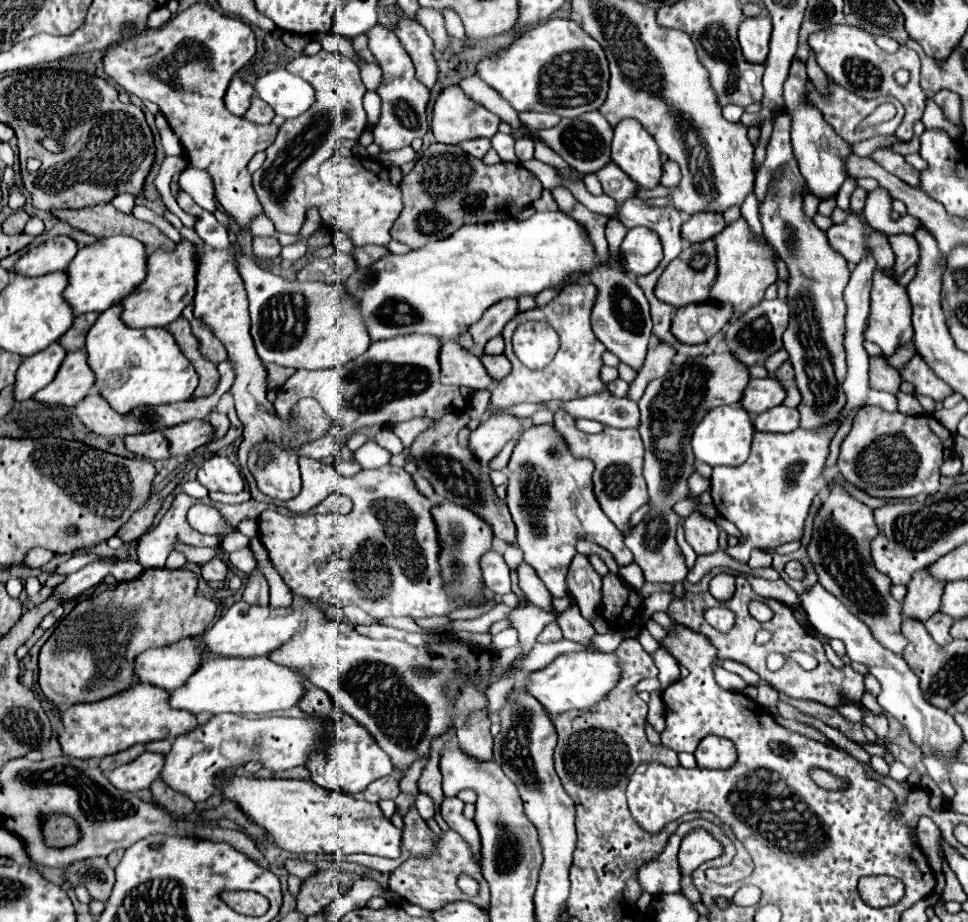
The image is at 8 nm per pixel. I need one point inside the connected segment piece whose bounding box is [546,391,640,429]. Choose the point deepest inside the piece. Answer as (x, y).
(614, 412)

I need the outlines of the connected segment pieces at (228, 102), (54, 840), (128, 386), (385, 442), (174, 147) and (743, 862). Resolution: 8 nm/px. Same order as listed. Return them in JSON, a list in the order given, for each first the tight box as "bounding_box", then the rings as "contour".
[{"bounding_box":[224,75,252,115],"contour":[[[238,75],[232,77],[228,91],[224,95],[224,105],[230,113],[234,115],[244,115],[250,107],[250,97],[252,97],[252,85],[248,85],[246,81],[242,81]]]},{"bounding_box":[42,815,80,847],"contour":[[[52,815],[52,817],[48,817],[42,829],[44,829],[44,837],[46,837],[48,845],[52,845],[52,847],[72,845],[80,837],[78,825],[66,815]]]},{"bounding_box":[86,305,198,415],"contour":[[[114,305],[100,313],[86,335],[86,359],[96,375],[94,387],[116,409],[126,415],[138,405],[168,405],[188,401],[198,385],[198,375],[182,355],[166,329],[130,329],[120,321],[120,307]]]},{"bounding_box":[374,429,404,455],"contour":[[[380,429],[380,431],[376,433],[374,441],[376,441],[380,447],[388,449],[392,455],[398,455],[398,453],[402,453],[402,451],[404,451],[402,441],[400,441],[400,439],[390,431],[390,429]]]},{"bounding_box":[160,129,184,155],"contour":[[[162,129],[160,137],[162,137],[162,145],[166,149],[166,155],[182,155],[184,153],[184,147],[180,145],[180,141],[178,141],[176,133],[172,133],[172,129]]]},{"bounding_box":[706,841,752,885],"contour":[[[734,841],[734,845],[736,845],[736,857],[732,859],[730,865],[706,871],[706,877],[712,883],[732,885],[732,883],[736,883],[736,881],[740,881],[752,873],[752,859],[750,859],[748,851],[744,849],[744,845],[740,841]]]}]

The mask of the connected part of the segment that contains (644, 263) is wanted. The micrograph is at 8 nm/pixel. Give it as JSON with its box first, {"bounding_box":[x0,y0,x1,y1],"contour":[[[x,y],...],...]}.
{"bounding_box":[620,227,662,277],"contour":[[[634,227],[626,233],[620,245],[620,263],[626,273],[636,277],[652,273],[662,261],[662,245],[654,231],[646,227]]]}

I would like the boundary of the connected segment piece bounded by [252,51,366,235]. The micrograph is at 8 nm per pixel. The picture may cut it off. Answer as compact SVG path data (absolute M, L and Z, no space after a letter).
M328 51L312 57L300 55L286 69L314 87L316 101L300 117L288 119L280 127L276 141L266 149L264 165L254 173L252 187L276 231L298 235L306 219L306 209L324 203L322 195L318 195L322 191L322 183L318 181L320 163L338 151L340 139L358 139L366 127L366 111L362 107L366 87L360 79L360 69L350 59Z

